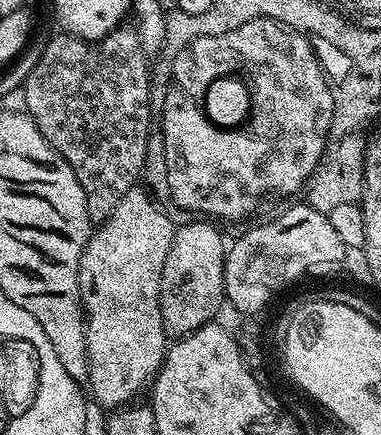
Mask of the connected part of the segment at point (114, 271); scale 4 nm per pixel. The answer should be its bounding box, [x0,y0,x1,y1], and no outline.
[79,185,175,411]

